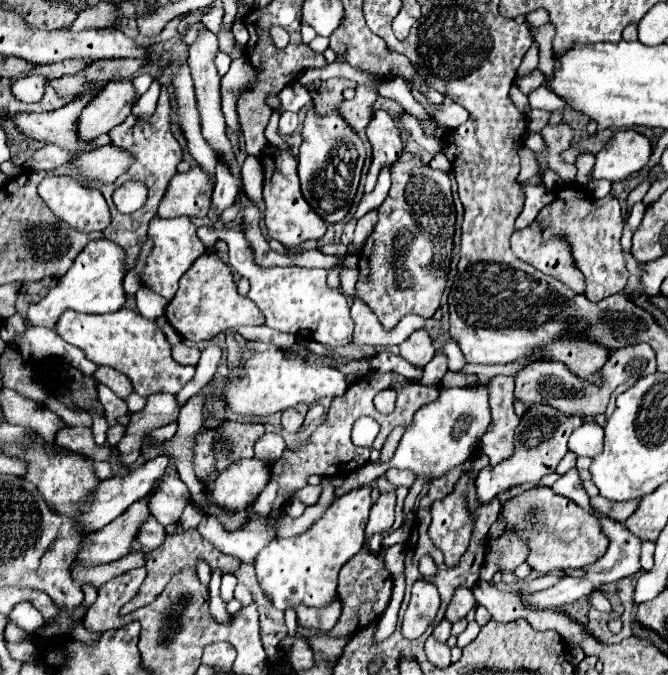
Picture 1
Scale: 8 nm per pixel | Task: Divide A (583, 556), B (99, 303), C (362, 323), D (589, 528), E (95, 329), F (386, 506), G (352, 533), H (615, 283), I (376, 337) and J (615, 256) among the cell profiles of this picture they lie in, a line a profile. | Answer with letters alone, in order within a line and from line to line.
A D
B
C I
E
F
G
H J

